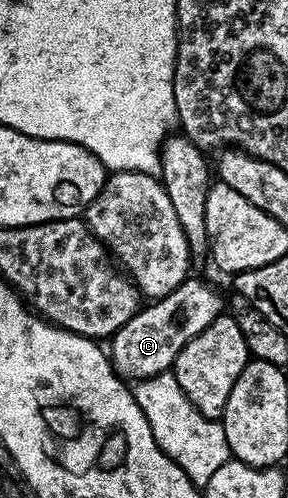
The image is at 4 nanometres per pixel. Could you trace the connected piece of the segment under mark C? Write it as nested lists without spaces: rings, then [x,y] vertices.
[[[188,278],[181,286],[177,286],[177,290],[148,305],[148,308],[147,305],[140,307],[137,315],[129,318],[129,322],[125,322],[125,326],[121,326],[121,330],[117,330],[109,340],[111,367],[127,382],[148,380],[168,371],[183,347],[221,315],[225,300],[209,285]]]

